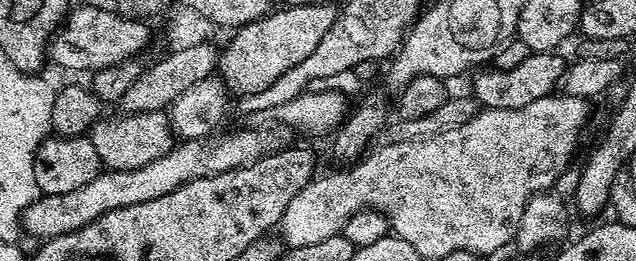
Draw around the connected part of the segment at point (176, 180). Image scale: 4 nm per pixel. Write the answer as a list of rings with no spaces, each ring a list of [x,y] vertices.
[[[271,126],[232,131],[226,135],[213,133],[205,139],[186,139],[177,142],[170,149],[170,153],[158,157],[158,161],[150,161],[150,165],[142,165],[142,169],[122,171],[104,169],[98,177],[94,177],[94,181],[90,181],[90,185],[82,185],[82,189],[74,189],[74,193],[41,195],[24,210],[23,230],[27,234],[29,231],[36,241],[47,241],[59,235],[74,233],[114,209],[124,209],[126,205],[142,205],[142,201],[154,201],[154,197],[166,197],[166,193],[177,191],[185,183],[195,179],[246,167],[255,159],[267,155],[268,152],[279,151],[293,142],[293,134],[285,131],[283,126]]]

